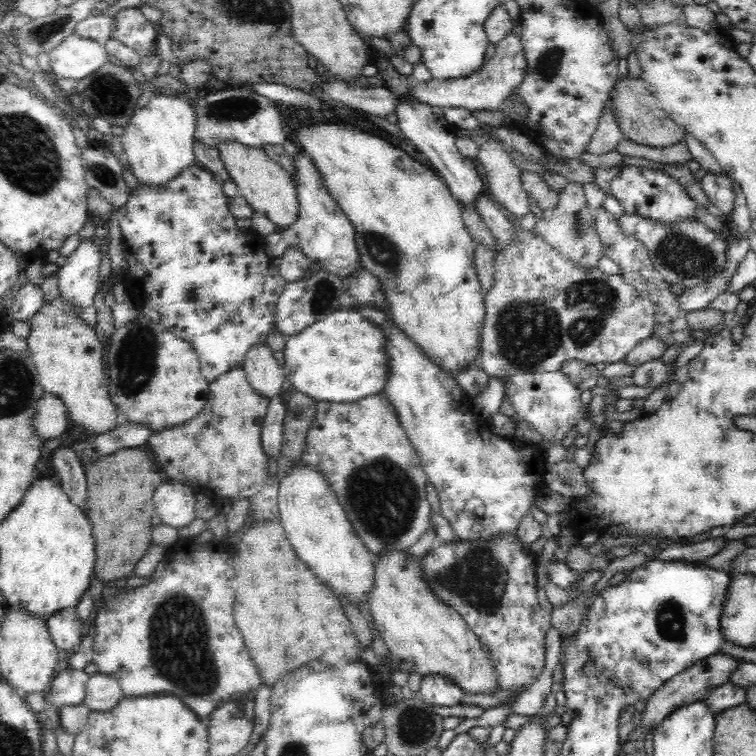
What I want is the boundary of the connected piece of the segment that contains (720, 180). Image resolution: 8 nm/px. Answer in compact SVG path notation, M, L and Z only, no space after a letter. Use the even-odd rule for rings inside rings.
M707 172L700 185L710 202L718 208L724 219L730 219L734 214L735 194L726 175Z

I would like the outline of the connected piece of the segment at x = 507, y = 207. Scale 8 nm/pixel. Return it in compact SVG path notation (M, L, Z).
M492 138L490 142L479 146L476 160L489 180L493 200L508 216L520 220L530 214L529 195L521 187L521 171L512 166L505 156L503 145L498 139Z

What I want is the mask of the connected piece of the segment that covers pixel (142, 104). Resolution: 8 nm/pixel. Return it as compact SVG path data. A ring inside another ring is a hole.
M143 92L136 104L134 118L120 137L128 157L128 169L141 190L162 188L196 164L194 129L193 107L182 97Z

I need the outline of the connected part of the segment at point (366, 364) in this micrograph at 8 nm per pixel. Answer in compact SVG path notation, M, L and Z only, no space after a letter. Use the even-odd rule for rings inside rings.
M357 307L327 312L299 335L286 340L283 350L286 382L316 402L350 403L382 393L390 374L389 336Z

